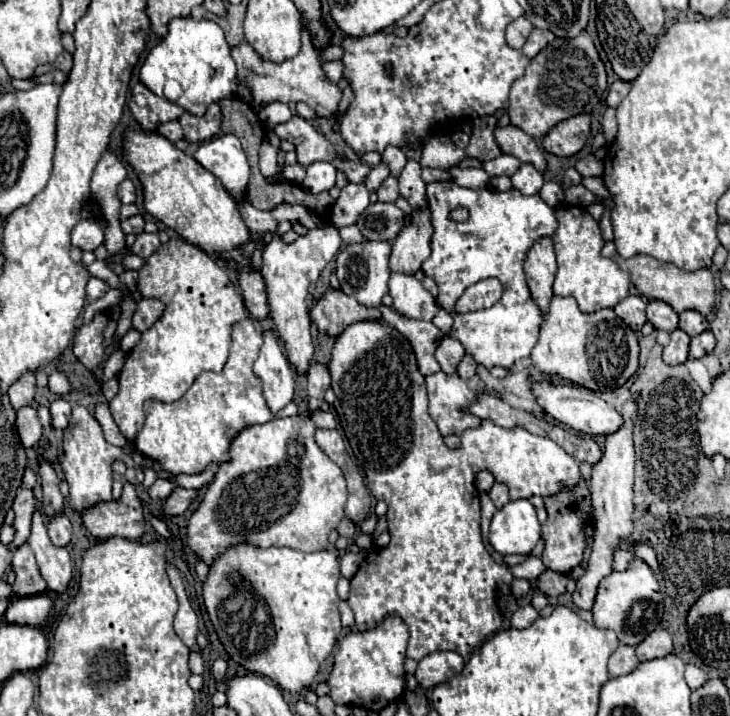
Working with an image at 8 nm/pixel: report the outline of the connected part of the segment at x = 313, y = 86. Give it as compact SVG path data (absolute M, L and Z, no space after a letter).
M302 25L302 47L300 47L298 55L280 63L280 65L270 63L270 61L262 61L248 43L234 47L232 57L238 67L238 77L244 79L252 89L252 107L256 111L260 111L262 107L266 107L274 101L286 103L286 105L294 105L298 101L304 101L314 109L314 113L318 117L330 117L338 111L338 101L340 101L342 93L334 83L328 83L324 79L320 59L318 59L318 49L314 47L312 35L304 25Z

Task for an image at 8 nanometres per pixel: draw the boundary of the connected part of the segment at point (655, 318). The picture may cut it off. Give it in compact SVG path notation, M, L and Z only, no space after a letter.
M652 299L646 307L646 317L656 329L664 329L668 333L678 329L678 313L664 301Z

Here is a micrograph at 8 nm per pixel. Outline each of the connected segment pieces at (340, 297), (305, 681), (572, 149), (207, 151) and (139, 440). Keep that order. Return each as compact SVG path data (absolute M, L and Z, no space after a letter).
M328 289L310 309L310 319L322 335L338 337L348 325L358 321L380 321L382 315L378 309L368 309L342 291Z
M254 545L230 547L210 567L204 583L204 605L226 653L246 671L264 675L288 693L298 693L312 685L320 665L334 651L340 627L336 583L340 579L338 557L334 551L302 553L290 547L260 549Z
M576 115L558 123L544 139L542 145L548 153L558 157L576 155L590 137L590 115Z
M218 135L198 147L194 159L220 179L226 191L236 199L244 199L250 167L236 135Z
M250 319L238 321L232 329L232 347L224 371L200 373L192 387L174 403L146 401L146 423L134 439L134 447L174 475L200 473L212 461L228 461L230 437L234 433L242 431L246 425L266 423L274 417L270 409L266 409L262 383L252 373L260 347L262 335L256 331L254 323Z

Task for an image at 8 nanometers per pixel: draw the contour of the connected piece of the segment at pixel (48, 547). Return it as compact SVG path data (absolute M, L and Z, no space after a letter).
M36 509L32 517L32 535L28 539L28 545L32 547L38 569L42 577L48 583L48 589L54 593L62 593L68 587L68 581L72 579L72 561L66 551L66 547L56 547L52 545L46 525L44 525L44 515Z

